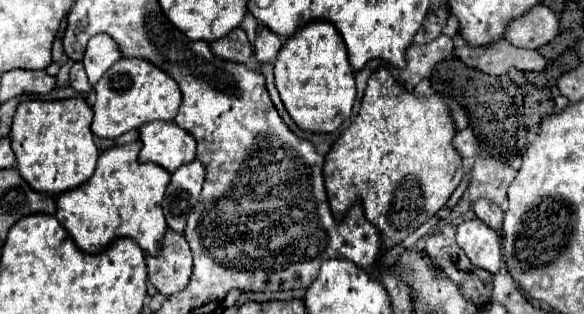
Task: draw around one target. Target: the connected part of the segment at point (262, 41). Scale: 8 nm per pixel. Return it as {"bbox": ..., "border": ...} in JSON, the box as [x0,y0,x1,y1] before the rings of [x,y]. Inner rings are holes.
{"bbox":[255,26,283,62],"border":[[[265,26],[257,28],[257,40],[255,40],[255,58],[259,62],[275,62],[279,50],[283,46],[283,38],[271,32]]]}

